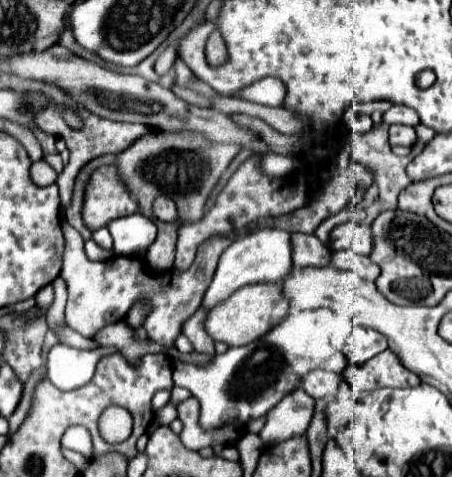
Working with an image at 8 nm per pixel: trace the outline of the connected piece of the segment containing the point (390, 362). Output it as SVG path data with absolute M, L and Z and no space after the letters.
M387 349L363 365L347 367L345 379L353 391L371 391L379 387L415 387L421 379L405 369L399 357Z

